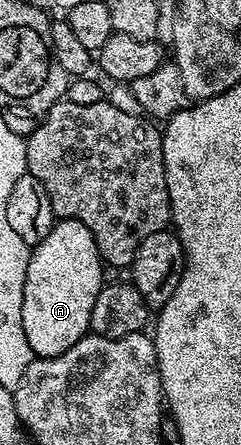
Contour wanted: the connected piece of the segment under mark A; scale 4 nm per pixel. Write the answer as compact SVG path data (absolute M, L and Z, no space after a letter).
M76 218L59 219L46 240L31 247L22 296L22 332L26 332L26 344L35 357L62 356L89 333L90 312L94 312L94 300L106 282L103 269L90 228Z

